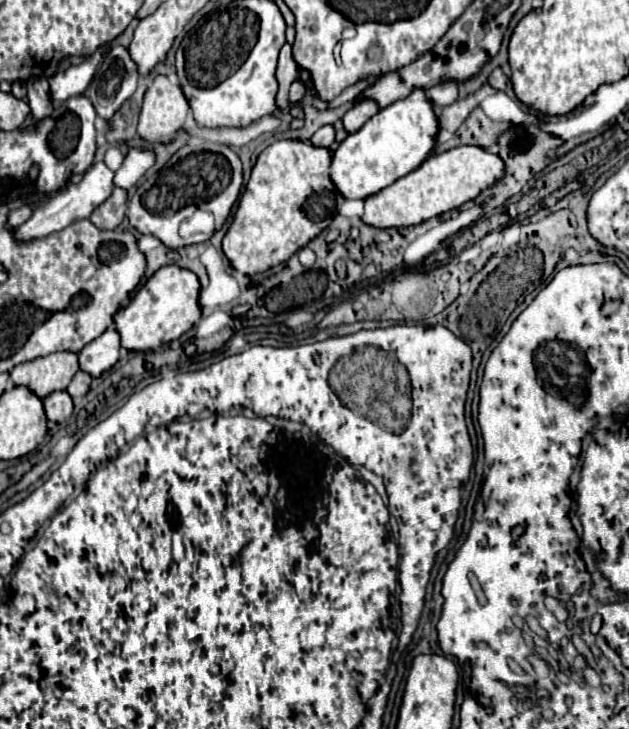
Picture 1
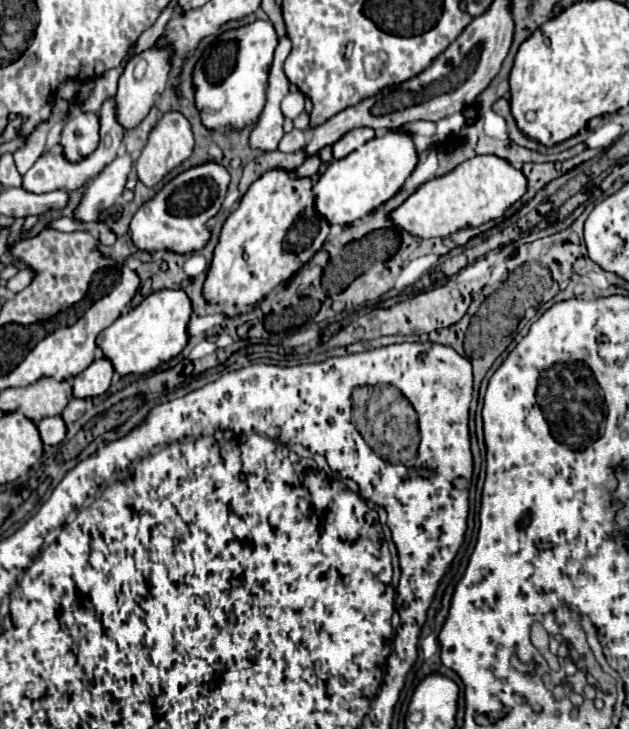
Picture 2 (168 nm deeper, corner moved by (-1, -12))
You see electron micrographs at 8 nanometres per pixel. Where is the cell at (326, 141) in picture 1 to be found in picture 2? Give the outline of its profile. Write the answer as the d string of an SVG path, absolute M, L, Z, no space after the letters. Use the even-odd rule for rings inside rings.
M316 154L316 156L310 156L310 158L306 158L306 162L300 166L300 168L296 168L296 176L314 176L316 172L318 172L318 168L320 168L320 164L322 164L322 160L320 160L320 156Z

